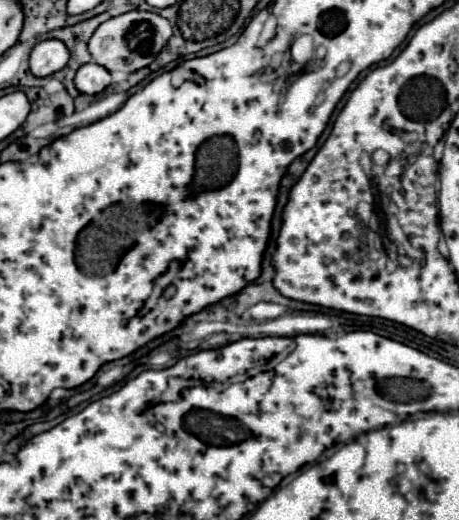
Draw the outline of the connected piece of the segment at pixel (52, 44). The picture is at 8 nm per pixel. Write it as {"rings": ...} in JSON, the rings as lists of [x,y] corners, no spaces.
{"rings":[[[49,39],[41,41],[33,47],[31,59],[29,59],[29,69],[35,77],[49,77],[55,71],[61,71],[67,65],[69,51],[59,43],[59,39]]]}

